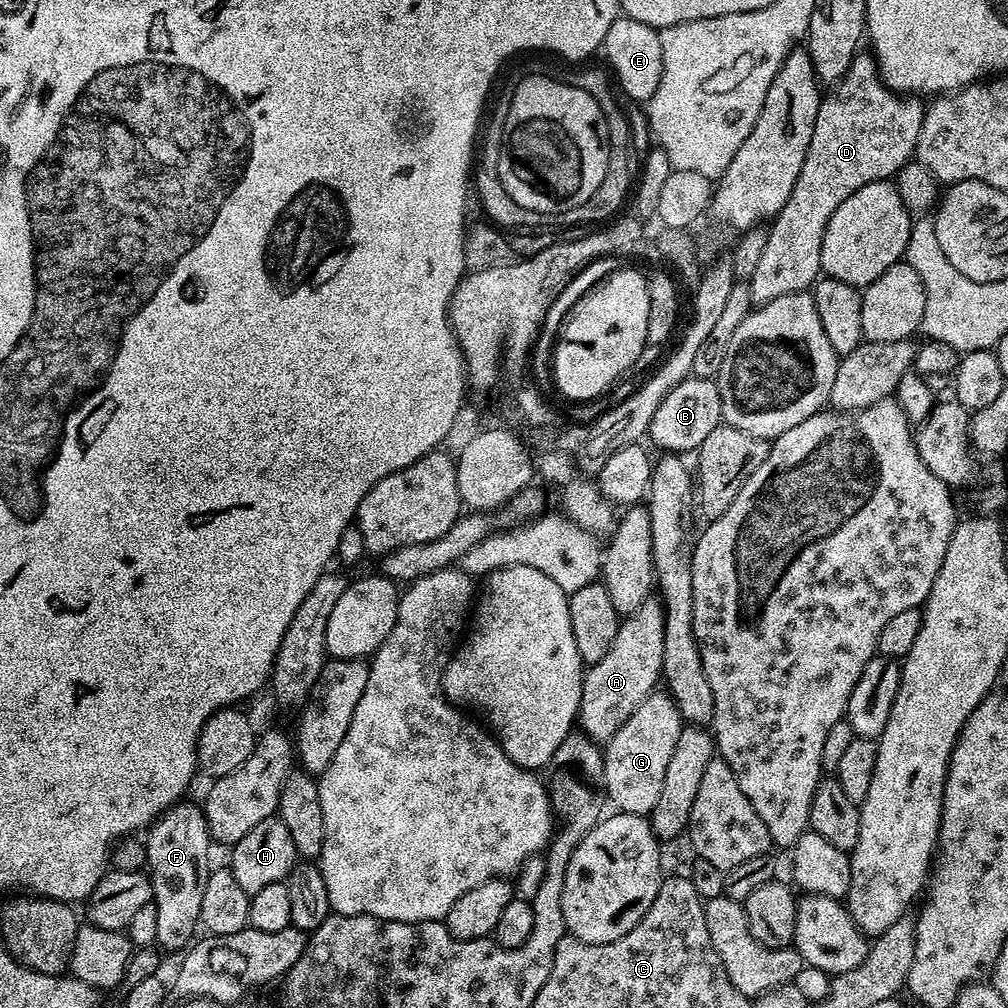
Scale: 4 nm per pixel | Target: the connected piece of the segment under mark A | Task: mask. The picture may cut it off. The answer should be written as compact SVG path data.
M649 598L620 622L620 629L610 642L602 662L591 665L584 673L580 695L579 719L591 740L606 742L623 720L657 687L664 667L664 606L659 599Z

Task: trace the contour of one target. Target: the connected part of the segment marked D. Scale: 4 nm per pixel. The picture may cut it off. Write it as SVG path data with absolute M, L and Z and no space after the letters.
M860 50L848 63L843 78L829 91L832 93L829 96L827 93L821 99L818 118L814 122L814 134L810 134L810 150L806 150L806 162L802 162L802 170L790 190L790 198L771 221L762 258L758 258L758 266L750 273L753 305L765 304L782 294L811 289L821 275L822 234L834 210L838 210L838 206L842 206L842 202L846 202L854 190L862 190L862 186L867 184L895 177L913 159L918 134L922 130L925 105L919 104L916 101L919 99L908 94L895 96L891 90L882 79L875 55L868 53L867 56L864 50Z

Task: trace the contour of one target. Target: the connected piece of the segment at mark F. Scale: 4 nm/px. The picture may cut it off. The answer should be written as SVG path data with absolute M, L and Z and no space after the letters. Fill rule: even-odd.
M184 802L172 803L152 821L146 832L148 840L144 844L146 868L152 881L152 903L158 910L156 944L161 949L183 949L193 939L192 931L200 924L204 879L210 871L210 837L203 807L199 803L182 803Z

